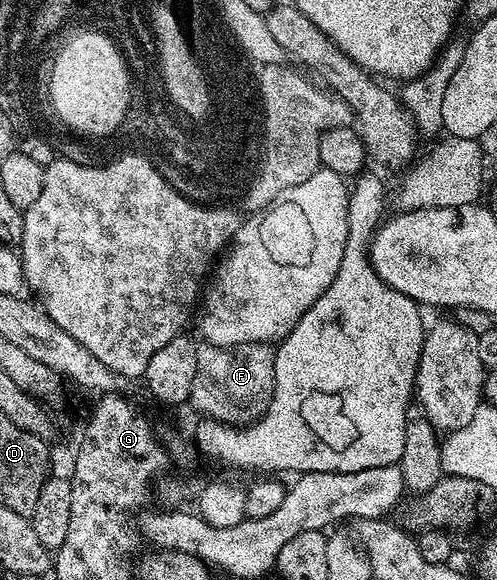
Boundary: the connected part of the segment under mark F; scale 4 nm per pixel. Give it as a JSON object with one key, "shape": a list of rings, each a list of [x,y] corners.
{"shape":[[[202,344],[197,350],[195,383],[191,383],[188,404],[205,419],[220,421],[226,427],[244,427],[260,421],[273,398],[275,387],[275,352],[272,344],[250,345]]]}

